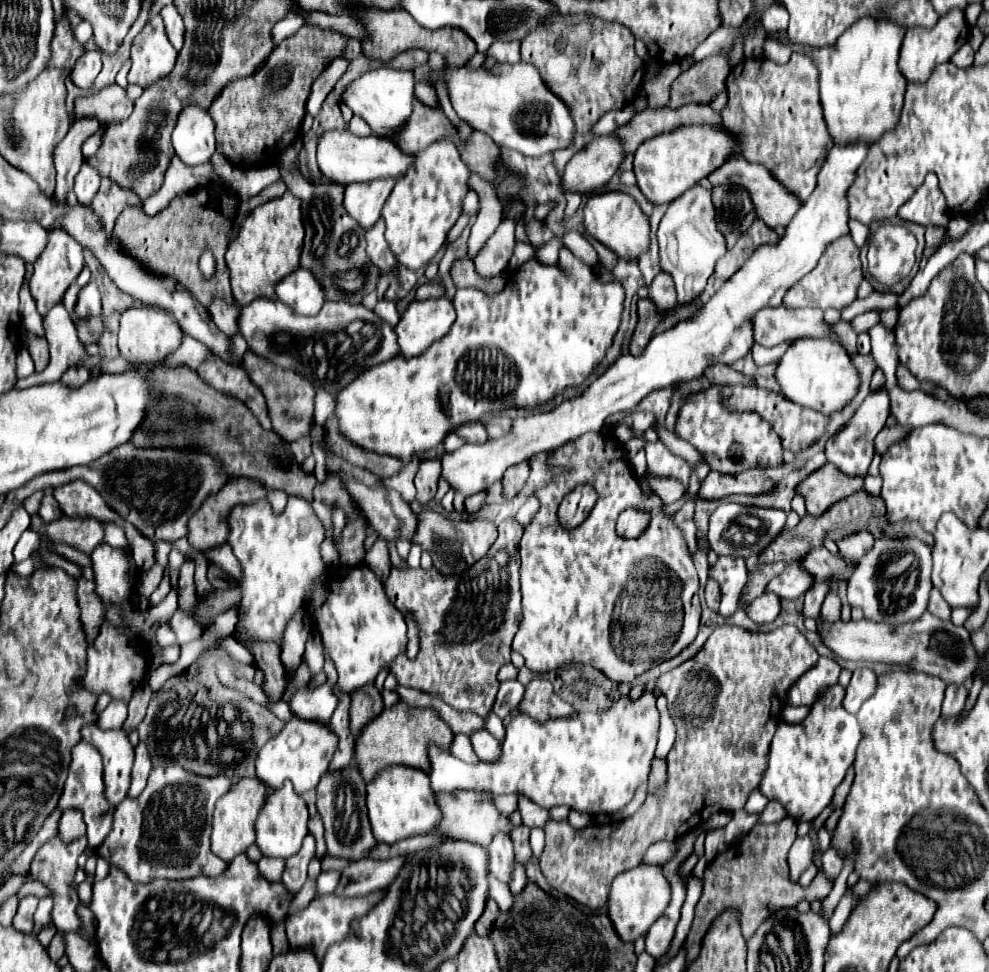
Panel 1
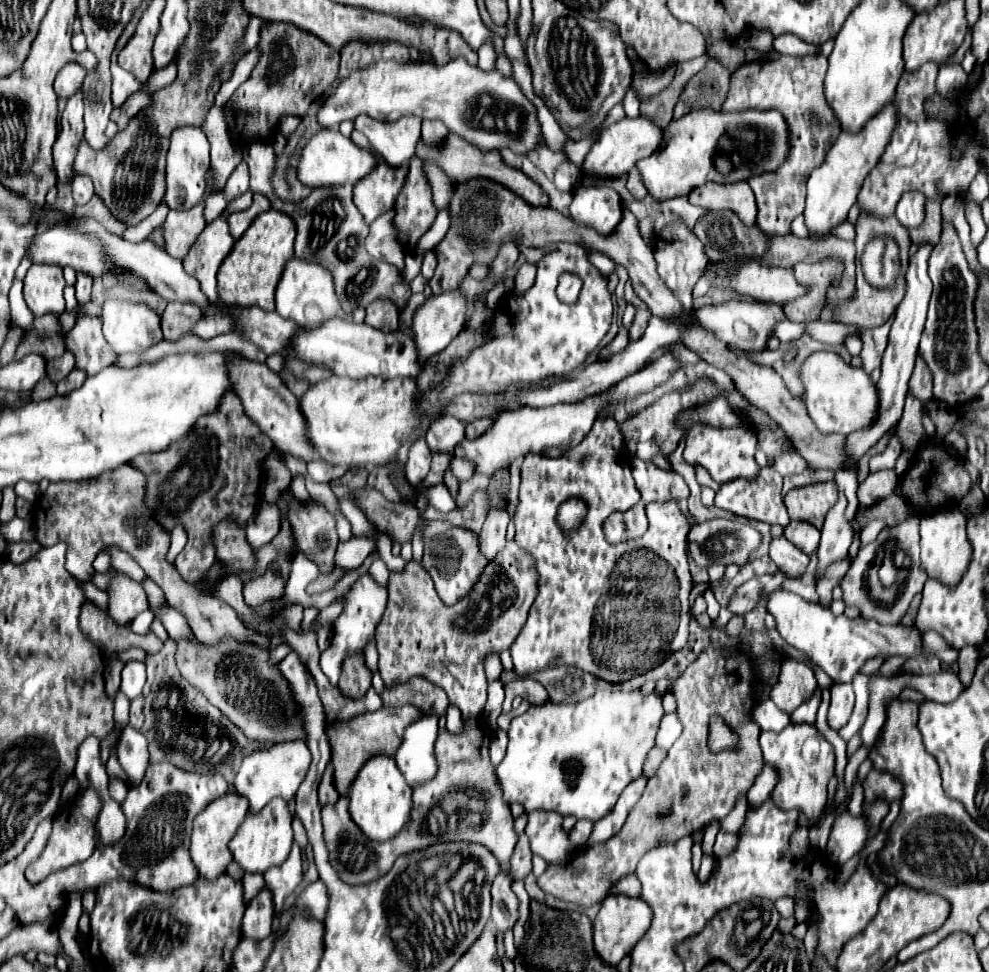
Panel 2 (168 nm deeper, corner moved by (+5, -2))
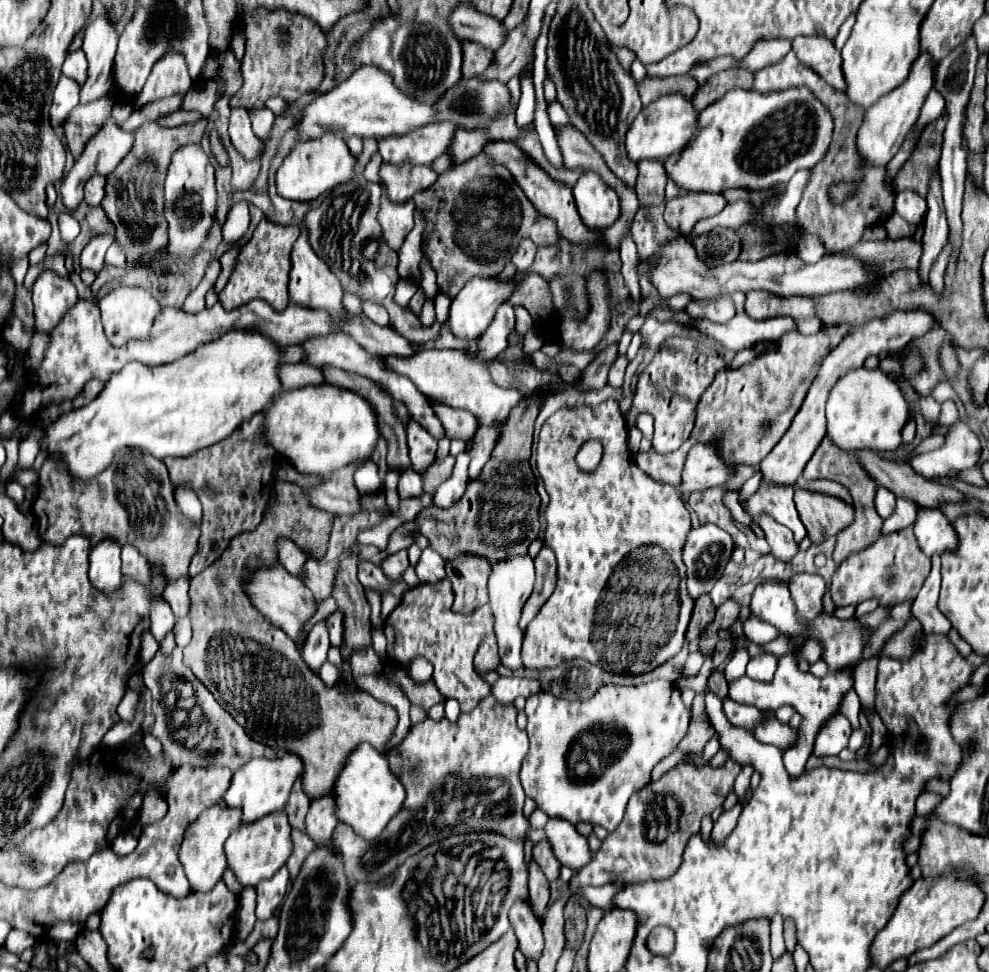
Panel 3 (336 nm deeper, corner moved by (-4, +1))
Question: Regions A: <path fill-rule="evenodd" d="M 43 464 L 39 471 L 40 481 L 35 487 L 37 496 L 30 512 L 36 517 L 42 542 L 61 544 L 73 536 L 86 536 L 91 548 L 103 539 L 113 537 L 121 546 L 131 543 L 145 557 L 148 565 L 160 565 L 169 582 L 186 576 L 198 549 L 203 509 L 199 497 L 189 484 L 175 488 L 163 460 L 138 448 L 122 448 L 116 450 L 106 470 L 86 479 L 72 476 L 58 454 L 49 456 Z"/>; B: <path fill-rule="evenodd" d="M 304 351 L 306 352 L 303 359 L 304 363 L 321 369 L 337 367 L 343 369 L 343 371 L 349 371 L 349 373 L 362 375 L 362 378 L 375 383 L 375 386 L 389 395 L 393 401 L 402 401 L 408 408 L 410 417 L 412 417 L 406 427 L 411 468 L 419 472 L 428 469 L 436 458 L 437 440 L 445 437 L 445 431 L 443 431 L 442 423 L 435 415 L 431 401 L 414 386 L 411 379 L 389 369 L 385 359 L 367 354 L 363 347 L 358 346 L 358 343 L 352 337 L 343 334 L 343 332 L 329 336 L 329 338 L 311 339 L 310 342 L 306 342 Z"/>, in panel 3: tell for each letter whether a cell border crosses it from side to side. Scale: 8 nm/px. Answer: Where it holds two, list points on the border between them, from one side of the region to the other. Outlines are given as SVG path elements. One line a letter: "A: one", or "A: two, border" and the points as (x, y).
A: two, border (175, 488), (174, 499), (177, 507), (188, 519), (199, 525)
B: two, border (411, 420), (417, 421), (436, 440)

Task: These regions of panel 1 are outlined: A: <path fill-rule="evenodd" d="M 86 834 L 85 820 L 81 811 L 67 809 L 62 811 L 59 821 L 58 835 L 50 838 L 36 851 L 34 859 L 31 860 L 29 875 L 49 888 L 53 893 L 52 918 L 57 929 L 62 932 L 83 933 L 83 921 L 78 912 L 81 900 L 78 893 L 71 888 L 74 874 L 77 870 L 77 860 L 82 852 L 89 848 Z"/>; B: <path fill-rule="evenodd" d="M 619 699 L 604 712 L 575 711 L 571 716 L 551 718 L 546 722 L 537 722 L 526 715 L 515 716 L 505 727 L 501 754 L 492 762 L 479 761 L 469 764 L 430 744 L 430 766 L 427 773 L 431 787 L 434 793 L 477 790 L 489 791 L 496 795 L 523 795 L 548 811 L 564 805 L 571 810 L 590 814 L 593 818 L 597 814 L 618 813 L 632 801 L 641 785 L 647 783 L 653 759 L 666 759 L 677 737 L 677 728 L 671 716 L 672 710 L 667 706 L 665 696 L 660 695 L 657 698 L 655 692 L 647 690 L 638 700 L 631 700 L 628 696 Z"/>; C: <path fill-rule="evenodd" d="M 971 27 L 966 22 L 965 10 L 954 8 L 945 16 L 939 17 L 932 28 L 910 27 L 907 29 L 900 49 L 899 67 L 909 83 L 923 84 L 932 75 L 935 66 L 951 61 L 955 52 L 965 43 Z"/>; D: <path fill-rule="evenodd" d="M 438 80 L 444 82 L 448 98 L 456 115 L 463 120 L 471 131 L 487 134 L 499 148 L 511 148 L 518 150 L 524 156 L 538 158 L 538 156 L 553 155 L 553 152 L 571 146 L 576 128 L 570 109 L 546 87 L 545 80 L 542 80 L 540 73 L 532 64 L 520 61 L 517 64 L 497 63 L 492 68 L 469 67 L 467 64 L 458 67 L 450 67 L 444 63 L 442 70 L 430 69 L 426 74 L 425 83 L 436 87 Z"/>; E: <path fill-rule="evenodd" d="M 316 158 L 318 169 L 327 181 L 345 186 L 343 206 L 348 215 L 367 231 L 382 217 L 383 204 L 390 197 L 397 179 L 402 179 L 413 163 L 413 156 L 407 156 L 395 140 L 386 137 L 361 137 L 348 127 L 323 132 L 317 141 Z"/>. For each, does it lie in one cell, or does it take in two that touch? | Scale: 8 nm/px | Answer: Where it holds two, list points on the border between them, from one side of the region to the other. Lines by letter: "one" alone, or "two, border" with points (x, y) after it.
A: two, border (58, 835), (63, 841), (84, 835)
B: two, border (657, 698), (658, 735), (654, 749), (655, 756)
C: one
D: one
E: two, border (396, 179), (376, 178), (369, 181), (350, 182), (345, 186)

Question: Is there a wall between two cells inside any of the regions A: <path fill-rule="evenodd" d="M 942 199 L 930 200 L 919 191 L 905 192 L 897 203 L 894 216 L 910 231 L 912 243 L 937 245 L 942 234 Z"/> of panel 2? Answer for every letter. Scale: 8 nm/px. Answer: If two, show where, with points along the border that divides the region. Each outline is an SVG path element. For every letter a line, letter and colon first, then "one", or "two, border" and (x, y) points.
A: two, border (928, 199), (925, 202), (924, 220), (920, 225), (909, 230)

